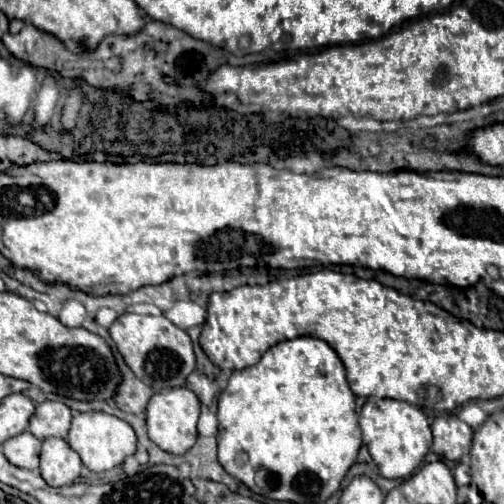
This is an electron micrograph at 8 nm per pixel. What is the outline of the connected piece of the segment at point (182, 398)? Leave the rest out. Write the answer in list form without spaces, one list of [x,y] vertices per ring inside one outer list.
[[[175,387],[167,395],[153,395],[147,405],[147,429],[149,439],[171,455],[187,453],[197,441],[197,419],[201,413],[201,403],[197,395],[185,387]]]

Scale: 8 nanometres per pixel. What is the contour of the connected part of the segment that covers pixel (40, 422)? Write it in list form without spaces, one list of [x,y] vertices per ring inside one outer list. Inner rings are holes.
[[[43,401],[35,407],[33,417],[29,419],[29,431],[37,439],[61,437],[65,439],[71,425],[71,411],[59,401]]]

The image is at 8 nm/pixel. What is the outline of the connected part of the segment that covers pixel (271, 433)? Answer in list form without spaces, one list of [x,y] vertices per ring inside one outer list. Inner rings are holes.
[[[297,337],[297,339],[291,339],[291,341],[277,343],[255,365],[245,367],[241,371],[233,371],[231,377],[229,377],[229,383],[227,383],[225,391],[220,394],[218,401],[218,461],[229,475],[233,475],[241,483],[245,483],[251,491],[255,491],[263,497],[269,497],[269,499],[275,499],[275,501],[293,501],[293,503],[309,503],[309,501],[311,503],[323,503],[341,487],[341,481],[343,481],[345,473],[349,471],[349,467],[357,459],[357,453],[359,453],[359,447],[361,447],[361,429],[359,421],[357,421],[357,411],[355,411],[355,395],[347,385],[345,367],[341,363],[339,355],[323,339]],[[313,485],[319,489],[317,493],[309,493],[309,487],[313,487]]]

